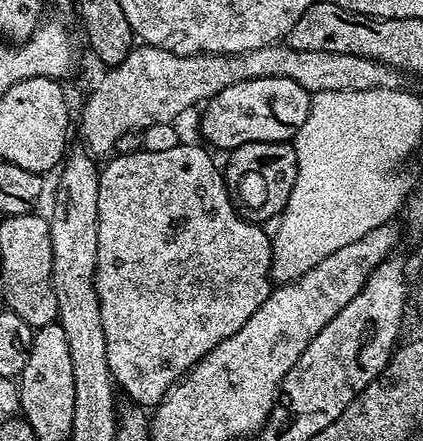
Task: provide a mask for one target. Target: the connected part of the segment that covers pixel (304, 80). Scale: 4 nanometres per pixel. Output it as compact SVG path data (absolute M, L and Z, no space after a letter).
M285 43L256 47L256 51L244 53L198 53L194 57L181 57L167 49L155 45L139 44L131 49L128 56L120 64L107 68L102 82L90 93L86 106L82 109L82 141L91 154L115 152L120 135L137 129L139 131L152 127L156 123L174 123L185 109L193 105L201 106L210 100L224 87L232 87L232 83L244 83L248 79L292 79L292 83L300 83L311 95L320 91L372 91L373 89L396 89L403 84L403 74L388 67L384 63L376 63L372 59L364 59L358 55L340 55L340 51L296 51Z

